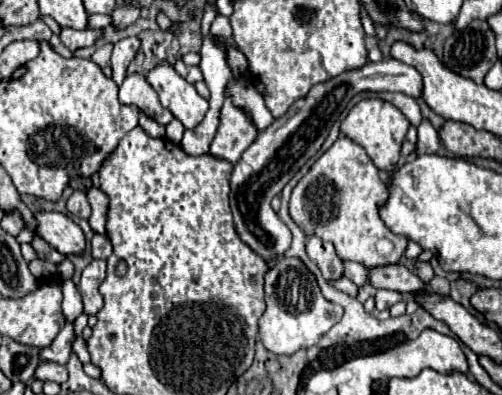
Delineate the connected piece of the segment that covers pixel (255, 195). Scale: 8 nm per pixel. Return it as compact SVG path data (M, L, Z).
M384 59L380 63L366 63L362 69L346 71L328 83L318 83L308 91L306 97L298 99L280 119L268 125L258 139L244 151L240 161L234 165L230 207L240 239L256 251L262 259L282 257L290 247L292 235L280 217L272 211L270 201L282 191L282 187L294 177L294 173L322 147L332 123L344 111L348 101L362 91L400 91L412 97L420 97L422 75L396 59Z

